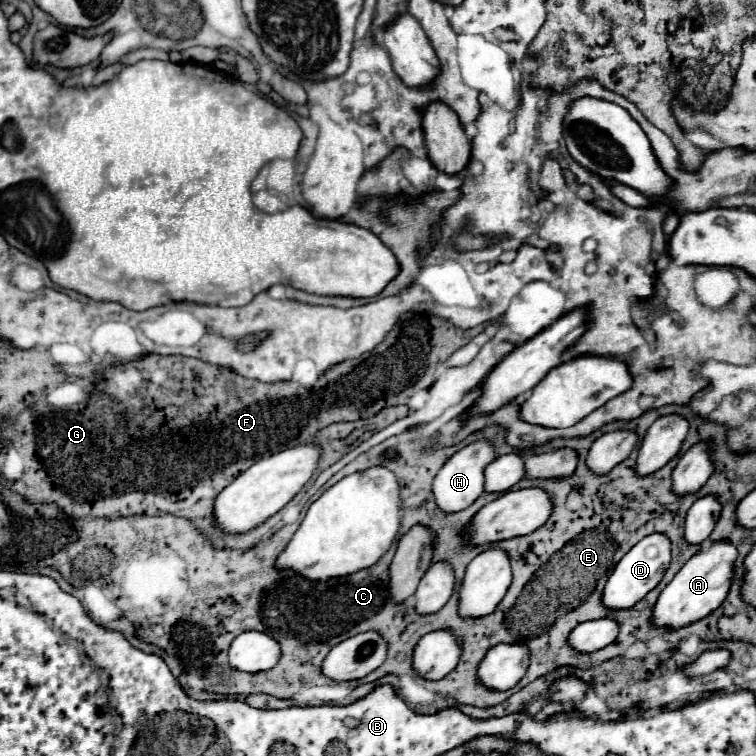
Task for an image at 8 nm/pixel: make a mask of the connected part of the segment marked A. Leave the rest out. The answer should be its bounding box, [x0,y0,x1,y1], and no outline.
[654,539,738,629]

